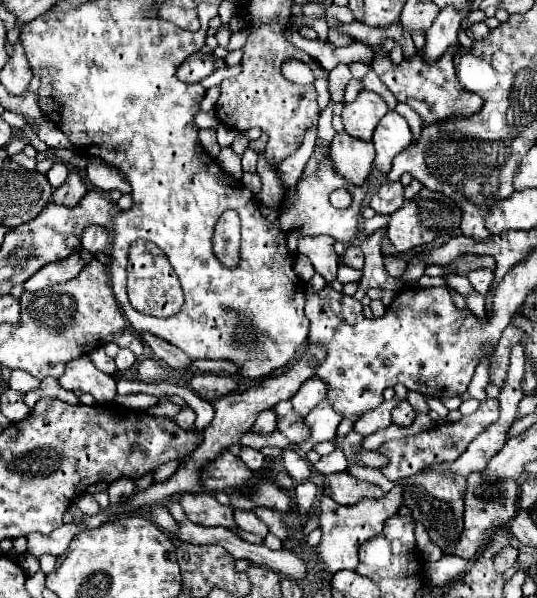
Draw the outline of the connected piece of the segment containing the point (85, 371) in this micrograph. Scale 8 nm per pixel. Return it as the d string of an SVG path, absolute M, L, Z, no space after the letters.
M80 356L66 366L66 372L58 378L64 390L84 390L90 392L98 404L112 402L116 396L116 380L100 372L88 356Z

